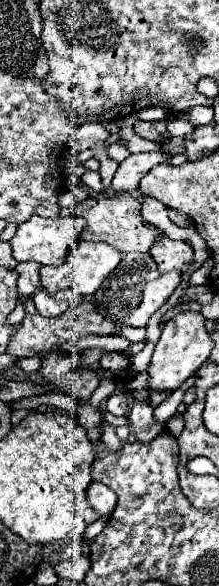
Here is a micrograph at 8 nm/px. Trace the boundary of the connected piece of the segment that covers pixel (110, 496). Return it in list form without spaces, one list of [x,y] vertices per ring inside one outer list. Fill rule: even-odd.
[[[92,483],[86,491],[88,503],[102,515],[102,517],[110,517],[110,513],[114,511],[116,505],[116,493],[112,489],[108,489],[102,483]]]

